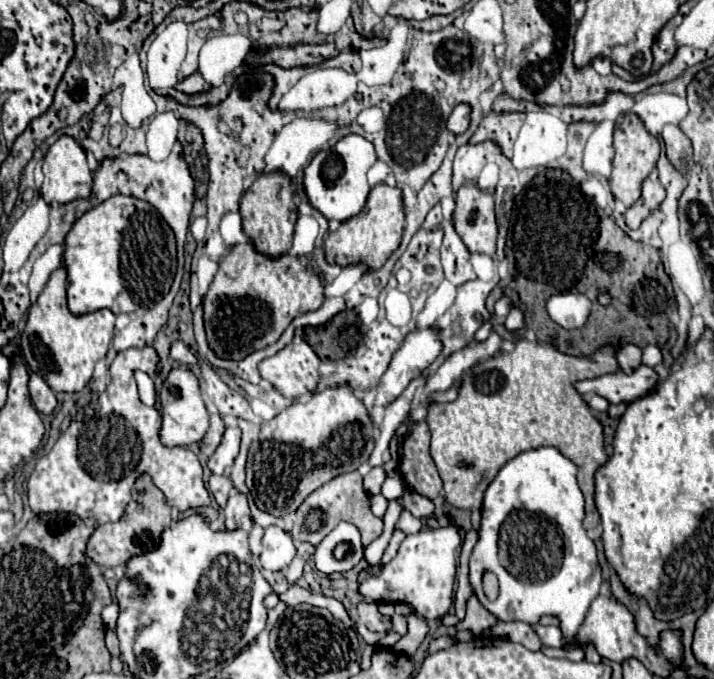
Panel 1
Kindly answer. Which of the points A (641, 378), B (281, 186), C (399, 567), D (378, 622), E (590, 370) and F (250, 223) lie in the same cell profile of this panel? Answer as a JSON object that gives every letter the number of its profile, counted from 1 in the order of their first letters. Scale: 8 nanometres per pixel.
{"A":1,"B":2,"C":3,"D":4,"E":5,"F":2}

